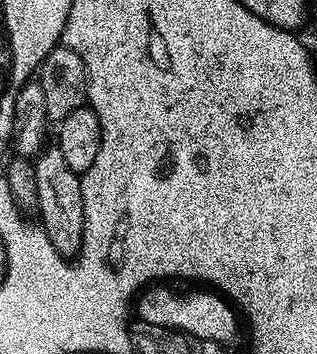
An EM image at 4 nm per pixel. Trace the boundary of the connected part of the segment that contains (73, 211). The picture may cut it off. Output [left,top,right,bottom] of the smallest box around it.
[33,145,85,257]

